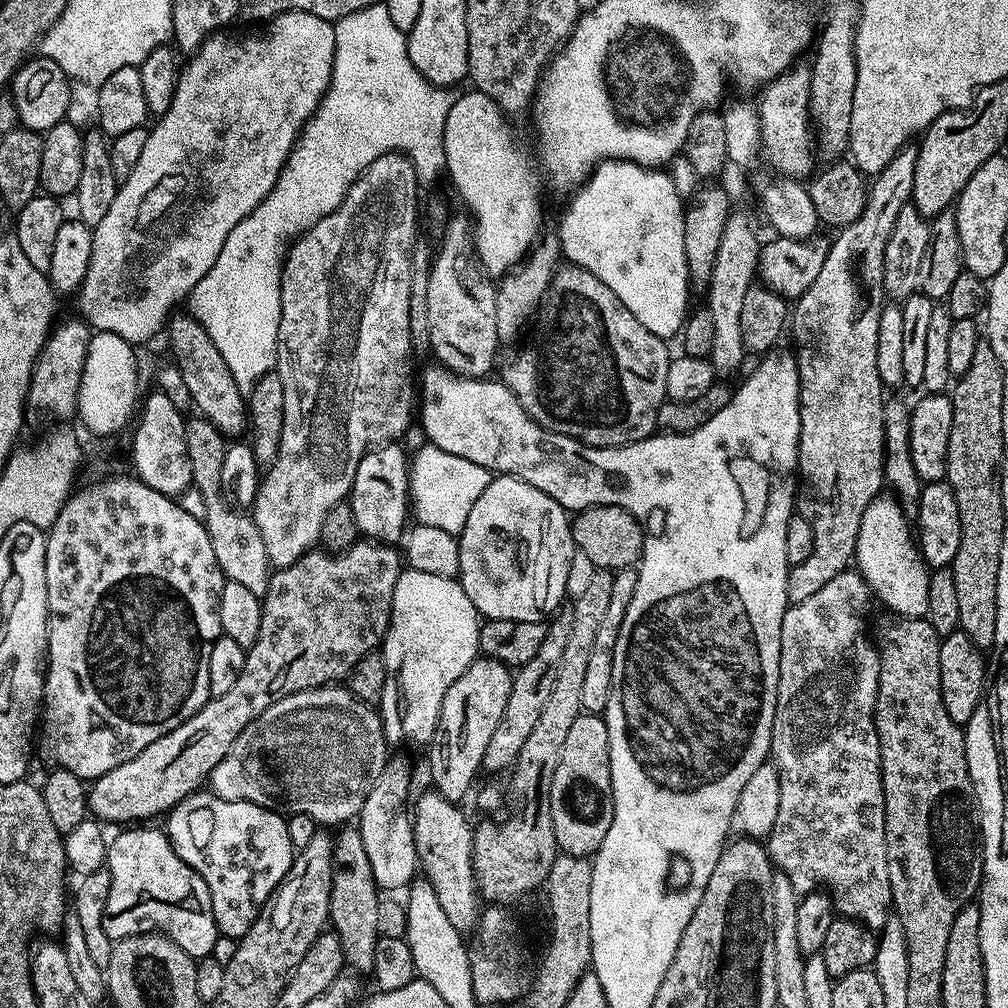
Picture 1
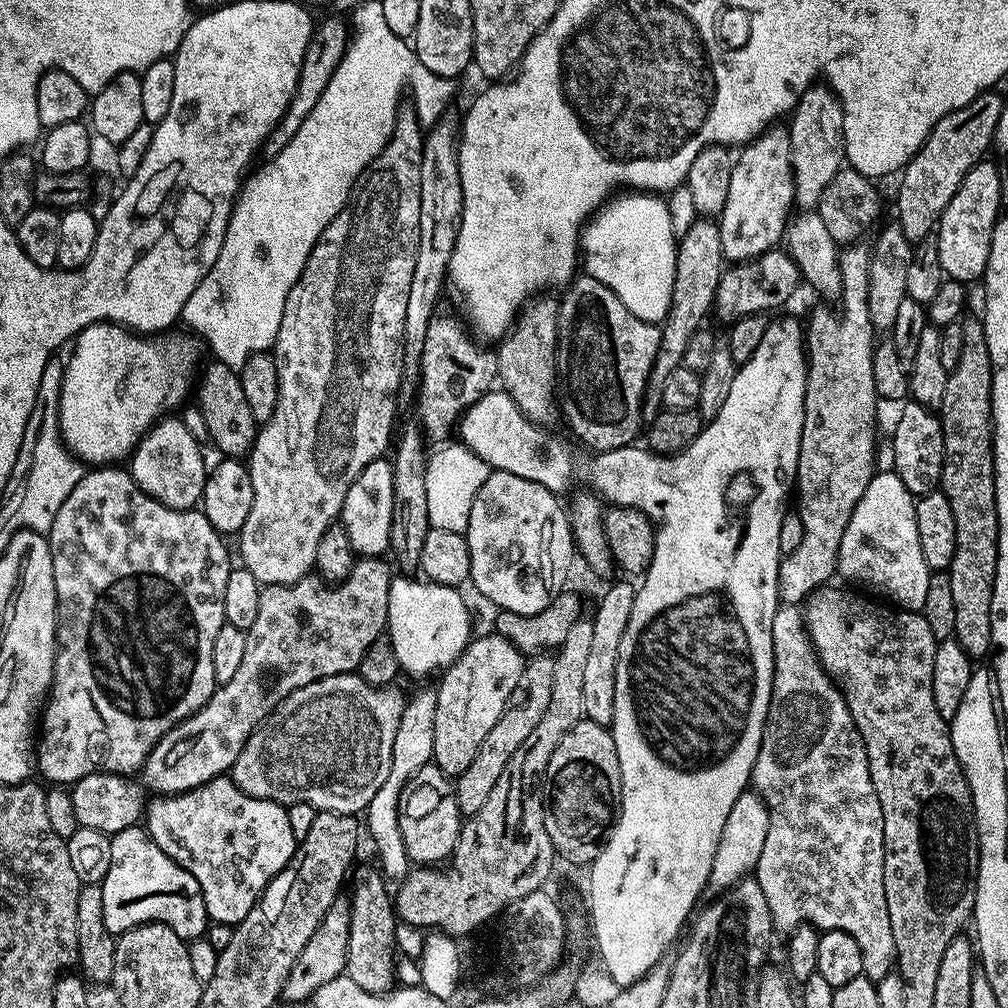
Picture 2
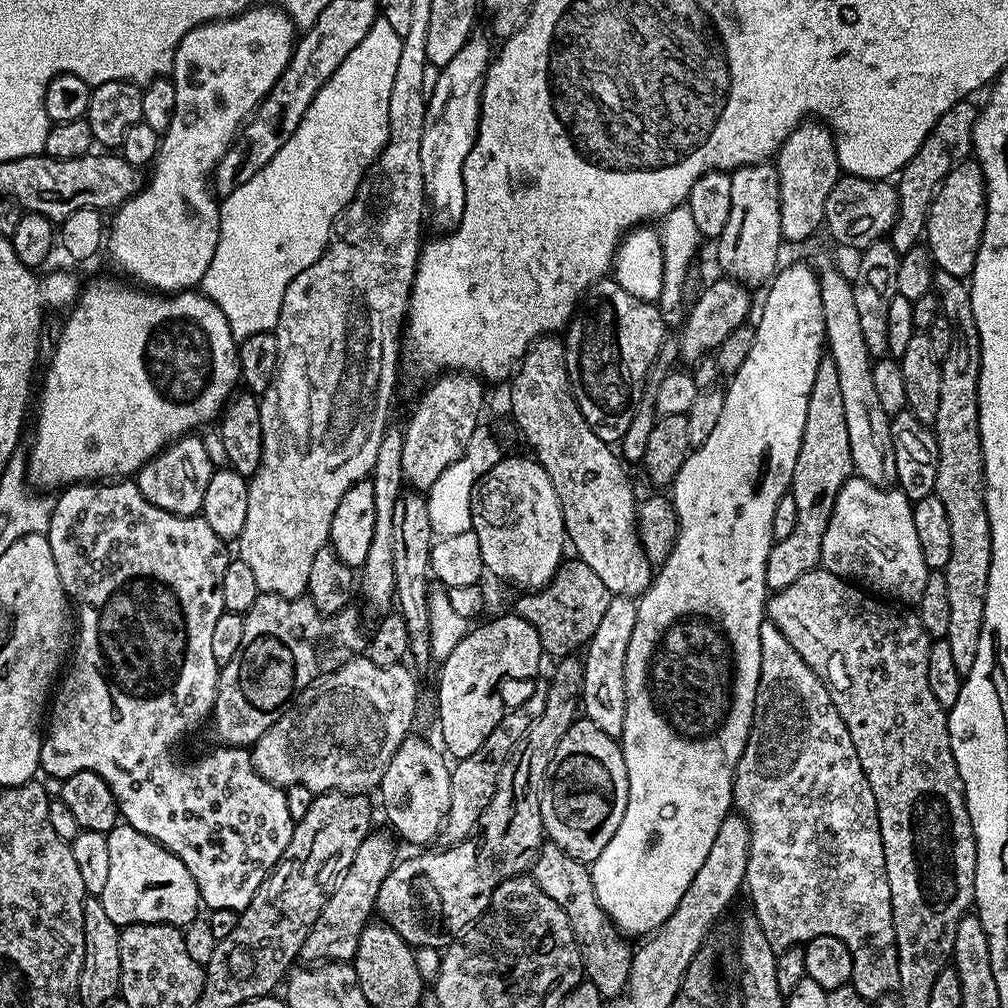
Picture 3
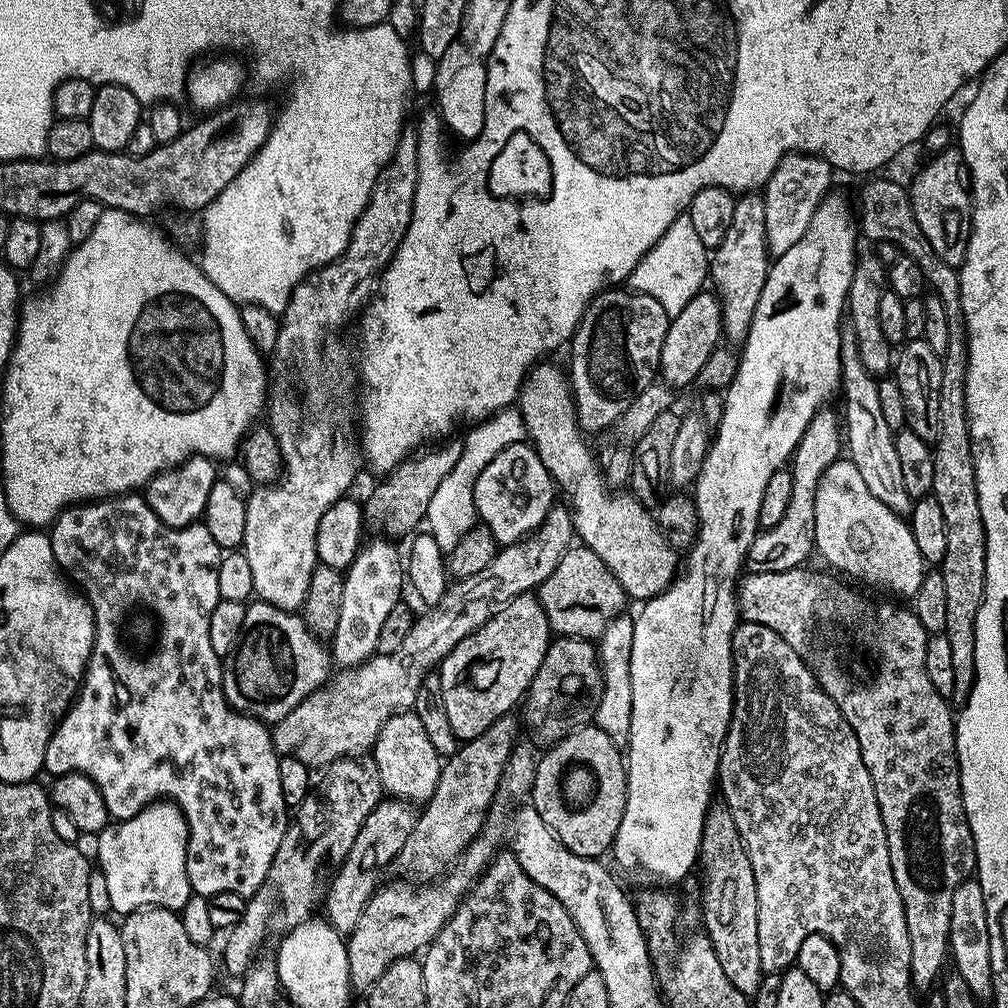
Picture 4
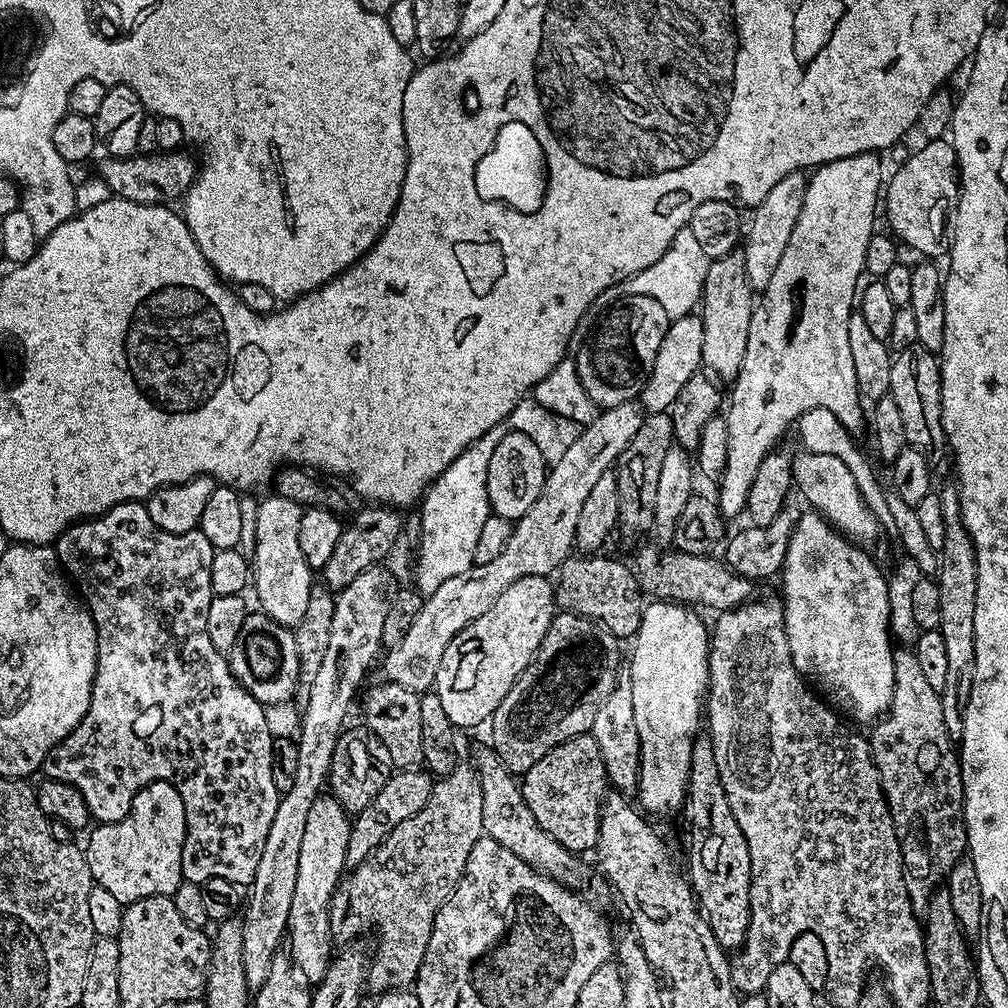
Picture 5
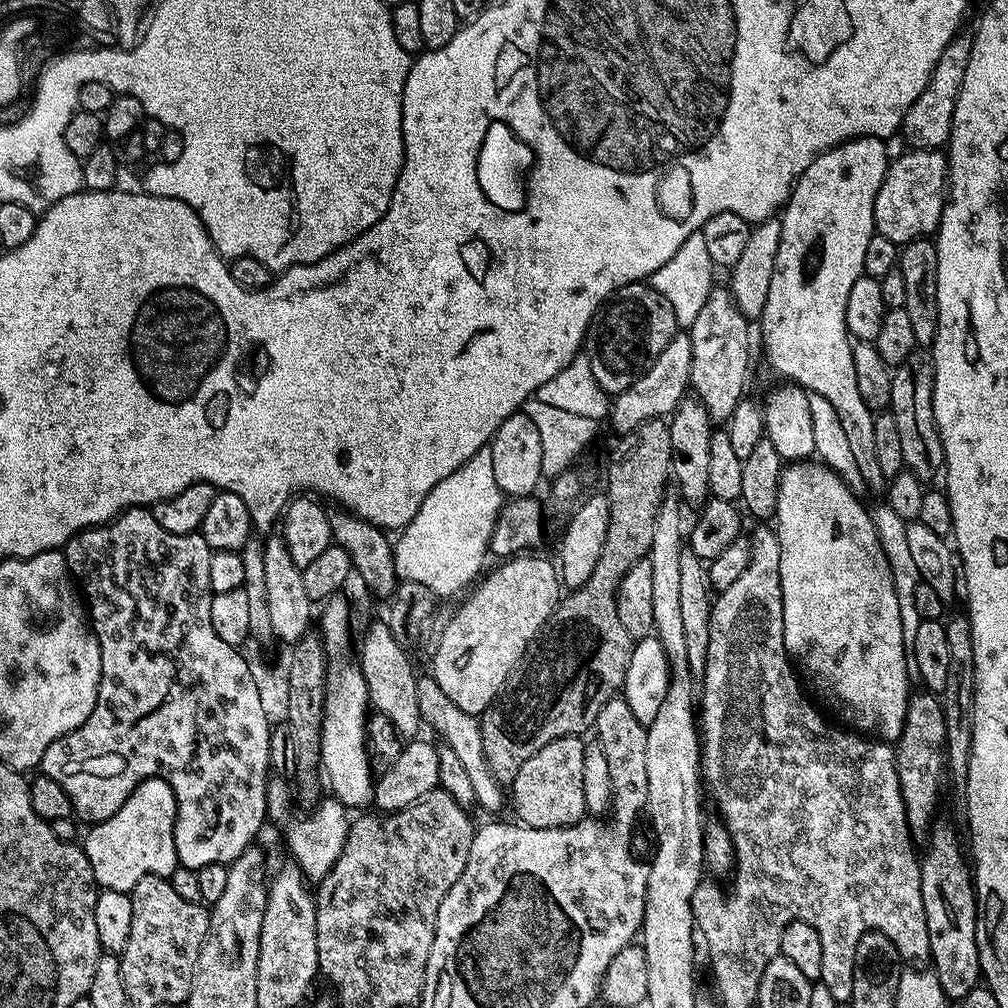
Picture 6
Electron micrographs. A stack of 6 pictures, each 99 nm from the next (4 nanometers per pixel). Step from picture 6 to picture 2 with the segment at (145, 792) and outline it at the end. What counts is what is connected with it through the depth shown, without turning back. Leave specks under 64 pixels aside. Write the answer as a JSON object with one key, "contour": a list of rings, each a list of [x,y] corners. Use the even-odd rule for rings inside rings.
{"contour":[[[143,827],[127,828],[111,837],[110,870],[106,871],[102,890],[102,918],[106,918],[106,930],[113,934],[129,932],[140,924],[165,924],[186,942],[201,939],[205,935],[210,921],[206,902],[198,882],[182,866],[178,866],[152,841]]]}

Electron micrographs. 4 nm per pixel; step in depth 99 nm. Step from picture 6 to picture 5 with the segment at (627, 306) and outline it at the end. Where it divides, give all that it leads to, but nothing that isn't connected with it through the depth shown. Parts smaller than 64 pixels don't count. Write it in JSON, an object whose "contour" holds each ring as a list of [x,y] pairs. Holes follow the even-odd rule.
{"contour":[[[621,296],[600,316],[592,333],[575,349],[578,378],[600,410],[613,408],[639,397],[654,370],[654,358],[666,338],[669,326],[666,310],[654,298]]]}

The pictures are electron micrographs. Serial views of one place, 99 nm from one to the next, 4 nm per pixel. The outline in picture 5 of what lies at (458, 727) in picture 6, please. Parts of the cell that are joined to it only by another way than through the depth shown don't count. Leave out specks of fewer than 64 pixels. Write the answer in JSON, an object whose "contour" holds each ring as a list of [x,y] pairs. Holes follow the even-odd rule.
{"contour":[[[487,743],[480,744],[472,752],[471,767],[476,770],[476,777],[482,786],[482,818],[484,819],[484,835],[494,838],[494,842],[502,842],[510,854],[518,854],[531,868],[536,868],[543,876],[556,880],[573,890],[583,889],[584,879],[588,872],[579,864],[577,857],[562,847],[542,826],[538,826],[538,818],[530,814],[530,806],[526,806],[524,795],[517,777],[498,758],[498,754]]]}

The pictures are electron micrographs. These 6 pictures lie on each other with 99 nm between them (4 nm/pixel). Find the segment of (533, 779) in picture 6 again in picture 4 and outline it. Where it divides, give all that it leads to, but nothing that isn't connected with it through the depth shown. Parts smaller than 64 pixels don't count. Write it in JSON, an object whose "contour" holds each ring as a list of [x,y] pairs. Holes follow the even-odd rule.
{"contour":[[[581,726],[576,728],[569,734],[564,736],[547,749],[548,752],[539,757],[536,762],[536,773],[534,774],[534,786],[530,793],[530,804],[538,810],[538,814],[542,814],[542,822],[546,822],[546,826],[550,826],[550,830],[565,846],[574,854],[579,856],[590,856],[593,858],[603,857],[603,852],[607,853],[612,845],[616,843],[616,835],[618,834],[618,826],[622,822],[622,814],[626,810],[626,798],[628,797],[628,773],[626,771],[626,760],[622,755],[621,749],[614,746],[614,742],[610,742],[610,738],[606,733],[595,726]]]}

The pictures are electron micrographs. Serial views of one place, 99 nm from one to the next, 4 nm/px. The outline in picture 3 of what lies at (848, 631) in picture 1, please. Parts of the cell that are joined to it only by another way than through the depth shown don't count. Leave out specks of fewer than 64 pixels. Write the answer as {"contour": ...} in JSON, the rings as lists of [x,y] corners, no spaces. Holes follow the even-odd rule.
{"contour":[[[766,622],[760,631],[760,645],[762,646],[762,670],[758,678],[758,690],[756,691],[756,701],[754,702],[754,718],[750,726],[750,734],[746,738],[746,746],[742,750],[742,756],[738,758],[736,763],[736,773],[732,779],[732,802],[735,811],[743,816],[748,829],[750,830],[750,850],[748,851],[748,861],[746,862],[746,874],[744,875],[744,883],[746,892],[752,895],[752,904],[754,907],[754,915],[758,918],[758,922],[762,926],[762,934],[766,934],[766,942],[770,942],[770,946],[777,954],[792,945],[803,945],[805,941],[814,936],[833,936],[842,942],[846,942],[846,946],[850,950],[850,954],[854,958],[854,970],[852,971],[852,984],[858,990],[858,994],[862,994],[862,998],[866,998],[870,1002],[883,1000],[889,994],[895,993],[899,989],[898,982],[898,950],[896,949],[896,939],[894,938],[894,914],[890,906],[890,882],[886,878],[886,858],[884,857],[884,847],[882,846],[882,834],[880,833],[880,823],[878,822],[878,806],[874,802],[874,790],[870,790],[870,782],[866,778],[866,774],[862,770],[862,762],[858,762],[858,750],[854,750],[854,742],[850,742],[850,730],[846,730],[846,722],[842,722],[842,714],[838,714],[838,710],[834,706],[834,702],[828,697],[828,691],[823,682],[818,678],[818,674],[814,674],[814,670],[810,670],[810,666],[806,666],[806,662],[802,662],[802,658],[798,654],[798,650],[794,650],[794,646],[790,646],[790,642],[786,642],[786,634],[782,634],[782,630],[778,630],[778,626],[771,622]]]}

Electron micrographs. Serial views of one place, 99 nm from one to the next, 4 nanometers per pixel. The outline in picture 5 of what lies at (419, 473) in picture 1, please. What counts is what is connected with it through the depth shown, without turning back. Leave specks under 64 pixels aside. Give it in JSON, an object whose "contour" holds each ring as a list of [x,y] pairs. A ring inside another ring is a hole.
{"contour":[[[494,426],[482,438],[475,440],[469,448],[462,450],[450,466],[437,480],[432,481],[422,497],[424,509],[419,509],[421,518],[421,538],[418,543],[420,553],[416,556],[415,587],[427,594],[438,590],[446,578],[463,576],[473,567],[474,550],[478,550],[478,534],[490,515],[486,474],[490,470],[490,457],[494,446],[502,442],[500,428]]]}

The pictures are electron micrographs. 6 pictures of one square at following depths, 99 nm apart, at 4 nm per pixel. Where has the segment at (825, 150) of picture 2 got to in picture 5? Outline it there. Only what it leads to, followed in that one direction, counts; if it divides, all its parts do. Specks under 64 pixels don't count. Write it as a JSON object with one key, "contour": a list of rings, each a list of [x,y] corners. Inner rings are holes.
{"contour":[[[804,172],[786,174],[786,178],[781,178],[751,213],[752,221],[749,224],[747,221],[742,236],[742,251],[746,262],[746,278],[753,290],[762,290],[770,282],[770,278],[774,278],[774,270],[790,242],[790,234],[794,232],[794,222],[802,212],[807,189],[808,176]]]}

